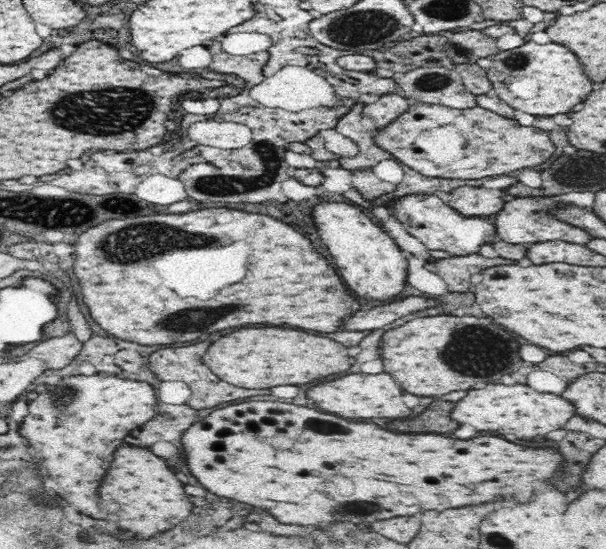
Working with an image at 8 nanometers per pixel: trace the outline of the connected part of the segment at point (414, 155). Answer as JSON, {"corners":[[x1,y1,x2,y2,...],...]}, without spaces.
{"corners":[[413,102,403,115,373,133,372,141,400,163,427,177,443,179,481,179,509,174,523,167,545,163,555,147,543,131,521,126,482,107,453,108,445,105]]}

